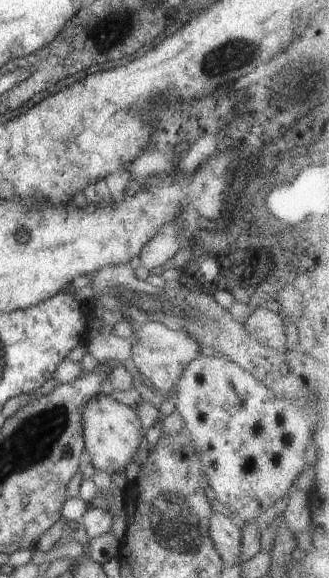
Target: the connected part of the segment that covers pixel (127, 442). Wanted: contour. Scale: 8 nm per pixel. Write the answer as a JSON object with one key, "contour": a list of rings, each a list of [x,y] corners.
{"contour":[[[100,394],[92,397],[82,409],[82,430],[84,451],[88,461],[94,469],[104,471],[109,476],[124,472],[126,466],[132,462],[144,435],[135,409],[118,403],[110,396],[104,397]]]}

